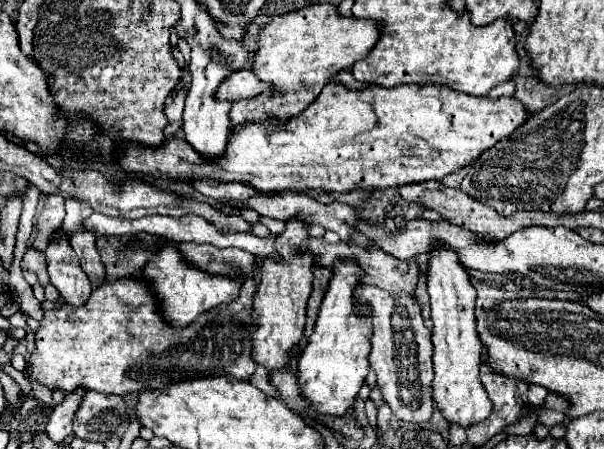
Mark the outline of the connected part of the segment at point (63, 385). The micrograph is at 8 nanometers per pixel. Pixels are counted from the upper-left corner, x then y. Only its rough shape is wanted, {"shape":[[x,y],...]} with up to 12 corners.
{"shape":[[180,243],[202,271],[254,277],[184,329],[144,281],[44,311],[28,381],[136,395],[246,381],[258,277],[248,251]]}

